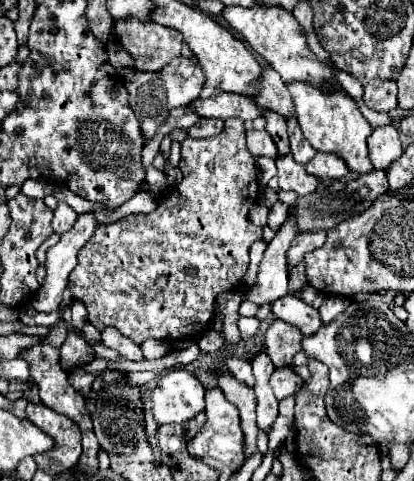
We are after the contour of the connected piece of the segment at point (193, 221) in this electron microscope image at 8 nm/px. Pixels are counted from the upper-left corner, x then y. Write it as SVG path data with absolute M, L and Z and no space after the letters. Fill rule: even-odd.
M228 119L224 123L224 131L220 135L216 135L214 139L184 139L180 143L180 151L182 151L182 157L180 157L180 171L182 171L182 181L174 187L174 191L170 191L168 195L164 195L164 199L160 201L158 209L150 215L126 215L122 217L120 221L112 223L112 225L98 225L94 235L88 239L88 243L82 247L80 255L78 255L78 265L74 267L74 271L70 273L68 277L68 289L72 291L72 297L82 301L88 309L88 321L98 329L106 329L106 327L114 327L118 329L122 335L126 335L128 339L132 339L134 343L142 343L146 341L148 337L154 337L154 339L160 339L160 341L178 341L178 339L194 339L194 337L200 337L200 333L206 331L208 327L208 321L214 317L214 309L216 309L216 295L222 293L222 291L234 291L238 285L240 285L240 279L242 275L246 273L248 269L248 251L252 247L254 241L262 239L262 227L256 227L254 223L248 221L248 211L250 207L258 201L258 193L260 193L260 187L258 187L258 171L256 171L256 163L254 163L254 157L246 151L246 135L244 135L244 121L242 119ZM160 275L166 275L166 277L180 277L180 283L178 281L168 281L168 285L164 289L160 289L156 285L156 279Z

